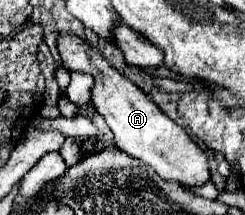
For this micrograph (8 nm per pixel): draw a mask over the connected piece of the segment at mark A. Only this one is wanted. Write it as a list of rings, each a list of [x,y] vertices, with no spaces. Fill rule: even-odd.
[[[61,35],[59,51],[61,51],[65,69],[79,71],[79,73],[91,73],[95,77],[97,83],[91,91],[93,93],[91,103],[95,105],[99,115],[107,121],[109,129],[115,135],[115,145],[121,151],[129,153],[131,157],[155,169],[155,173],[159,173],[165,181],[175,181],[187,189],[201,187],[207,181],[211,181],[209,159],[205,151],[191,139],[191,135],[181,125],[169,119],[155,105],[155,101],[145,95],[143,89],[139,89],[133,81],[121,75],[115,67],[111,67],[97,49],[83,45],[81,39],[75,35]]]

